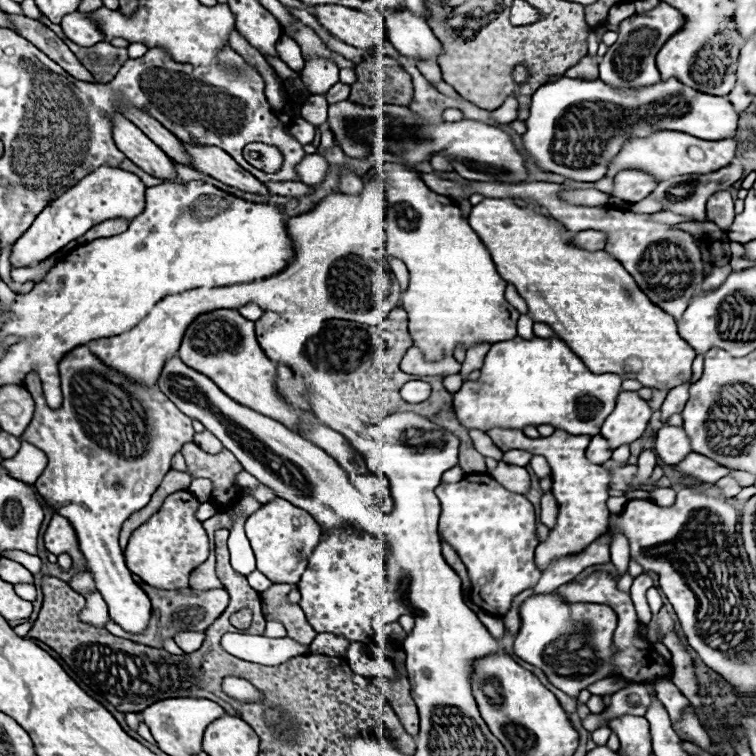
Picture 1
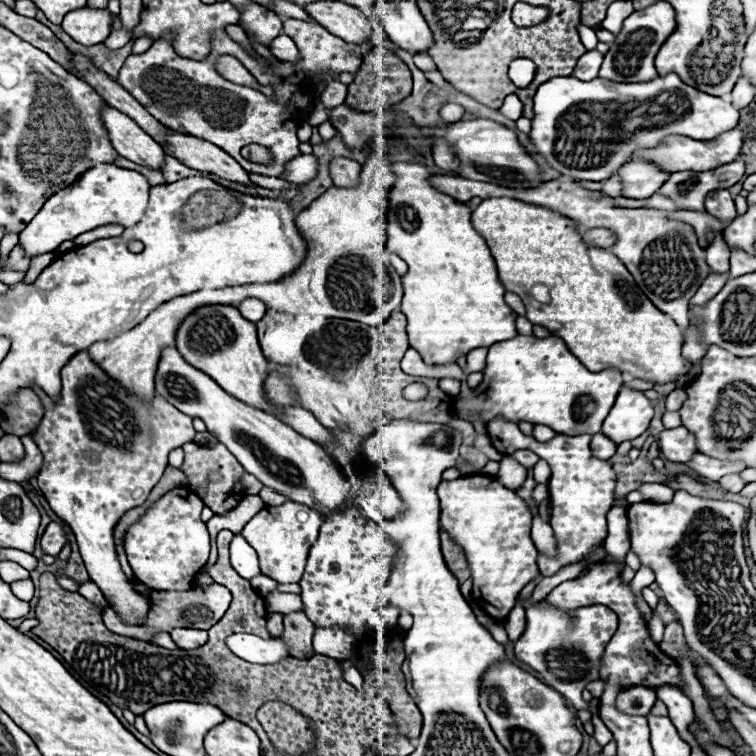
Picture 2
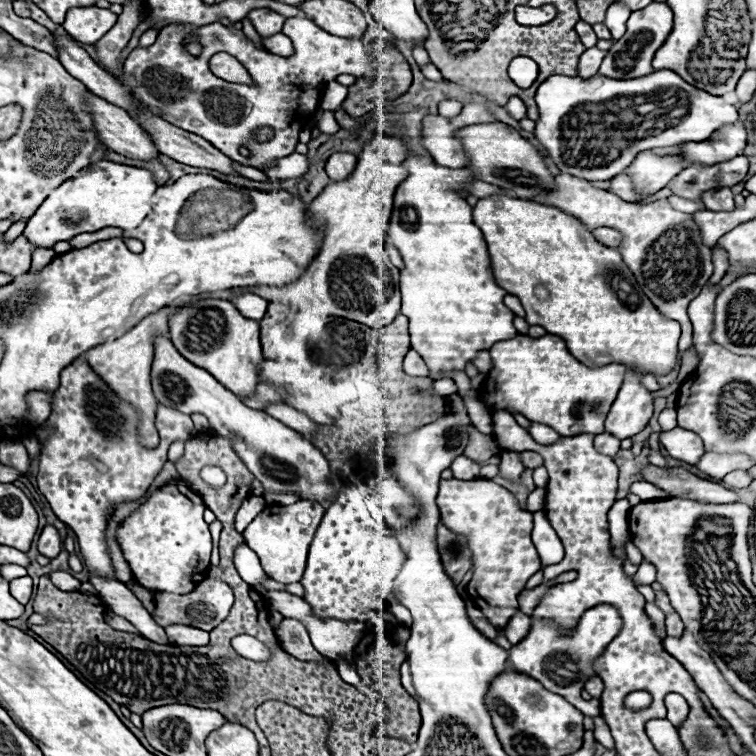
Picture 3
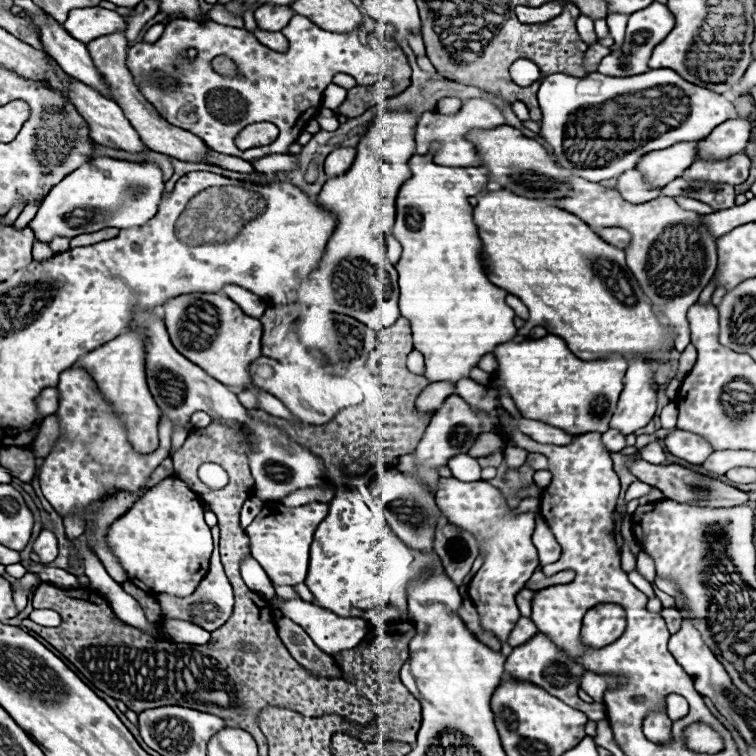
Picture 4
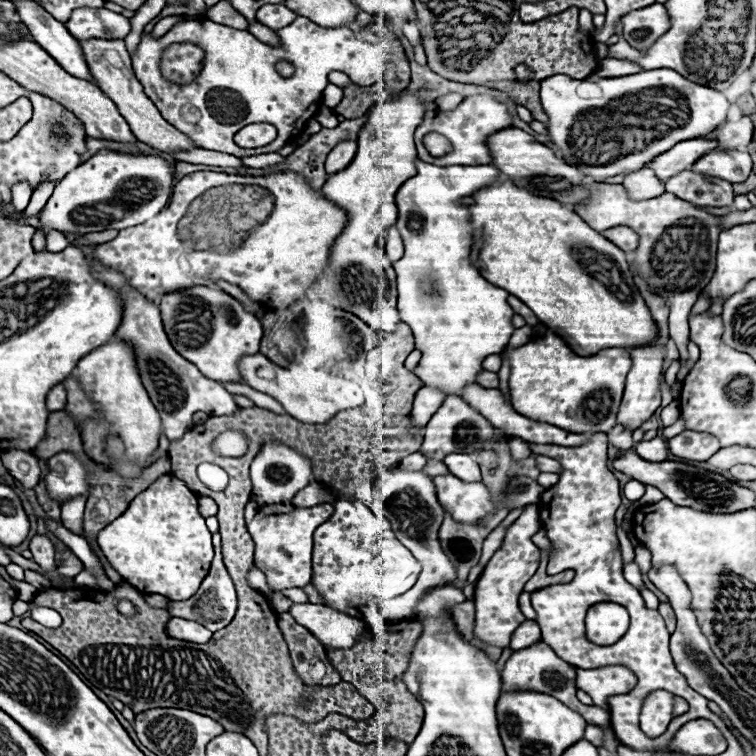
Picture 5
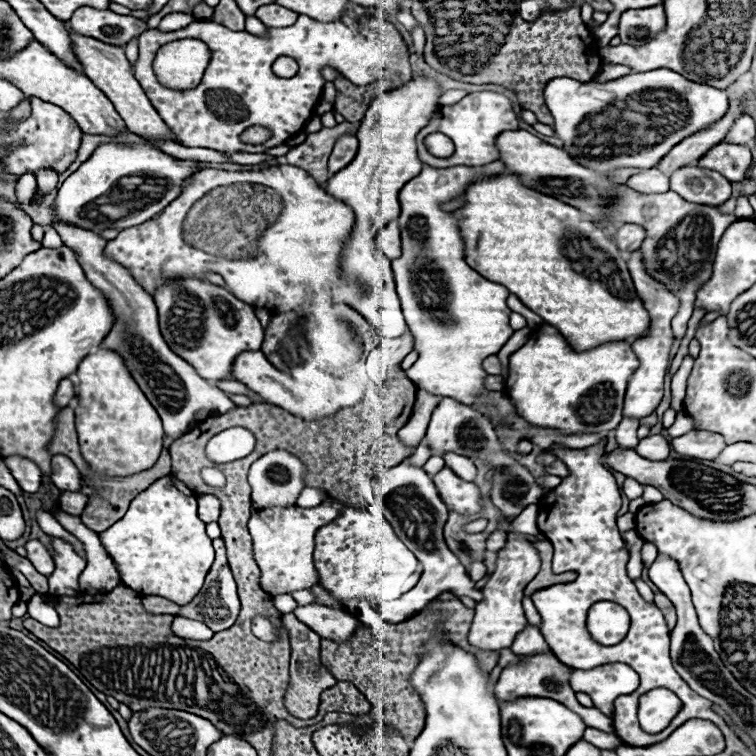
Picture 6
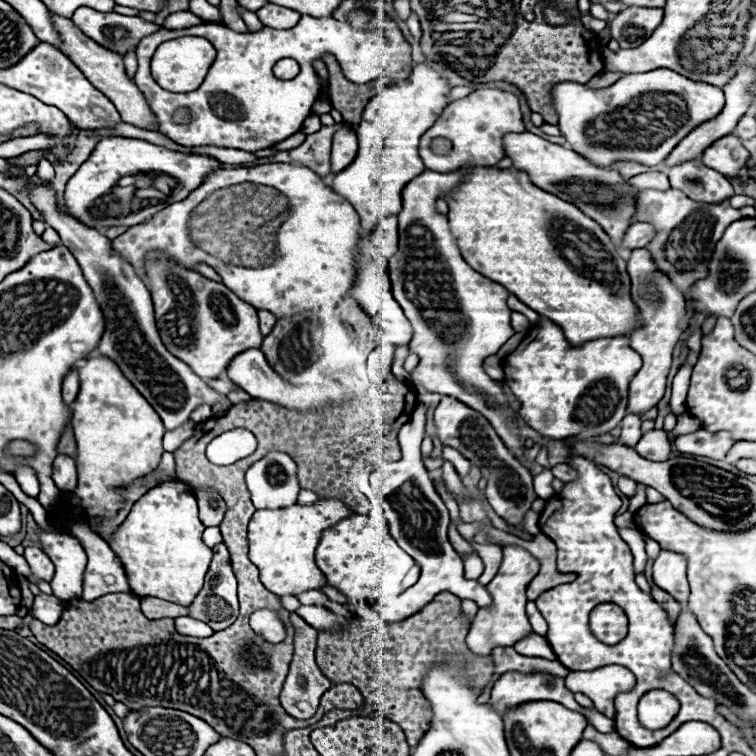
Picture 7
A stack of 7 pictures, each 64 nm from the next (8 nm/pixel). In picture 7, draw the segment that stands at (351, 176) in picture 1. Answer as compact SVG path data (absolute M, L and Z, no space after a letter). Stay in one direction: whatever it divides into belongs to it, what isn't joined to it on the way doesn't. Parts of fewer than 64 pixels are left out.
M342 126L332 140L332 172L338 174L348 168L358 154L358 136L352 126Z

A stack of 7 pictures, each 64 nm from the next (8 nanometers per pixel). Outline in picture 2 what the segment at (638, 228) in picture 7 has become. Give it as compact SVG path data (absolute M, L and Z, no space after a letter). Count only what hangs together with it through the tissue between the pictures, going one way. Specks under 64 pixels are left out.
M592 228L592 230L584 232L584 240L586 240L588 244L598 246L598 248L610 248L610 246L614 246L616 236L614 236L614 232L610 232L608 228Z

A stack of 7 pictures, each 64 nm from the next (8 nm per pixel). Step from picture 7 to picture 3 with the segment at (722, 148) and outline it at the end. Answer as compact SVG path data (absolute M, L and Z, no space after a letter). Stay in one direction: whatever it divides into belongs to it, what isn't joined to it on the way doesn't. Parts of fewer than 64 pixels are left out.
M736 156L728 162L718 162L712 166L692 164L684 168L672 182L670 188L676 196L700 202L700 194L718 186L736 186L746 180L748 160L746 156Z

